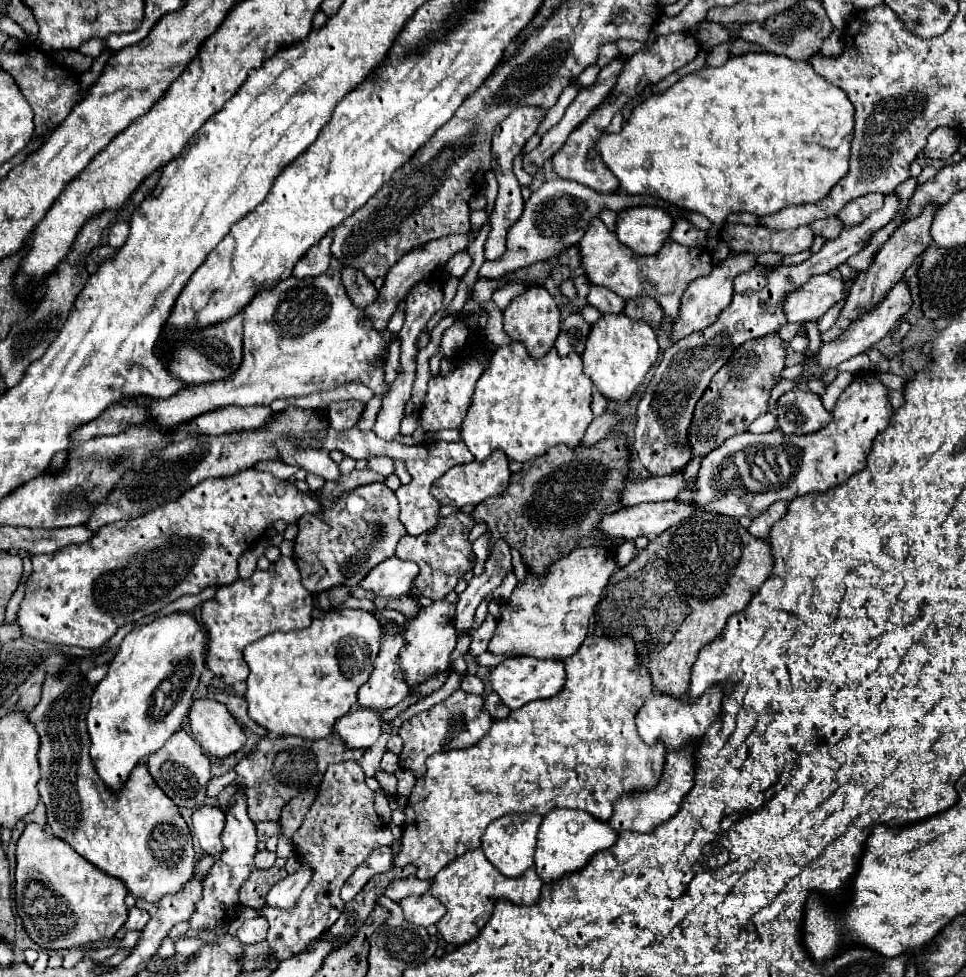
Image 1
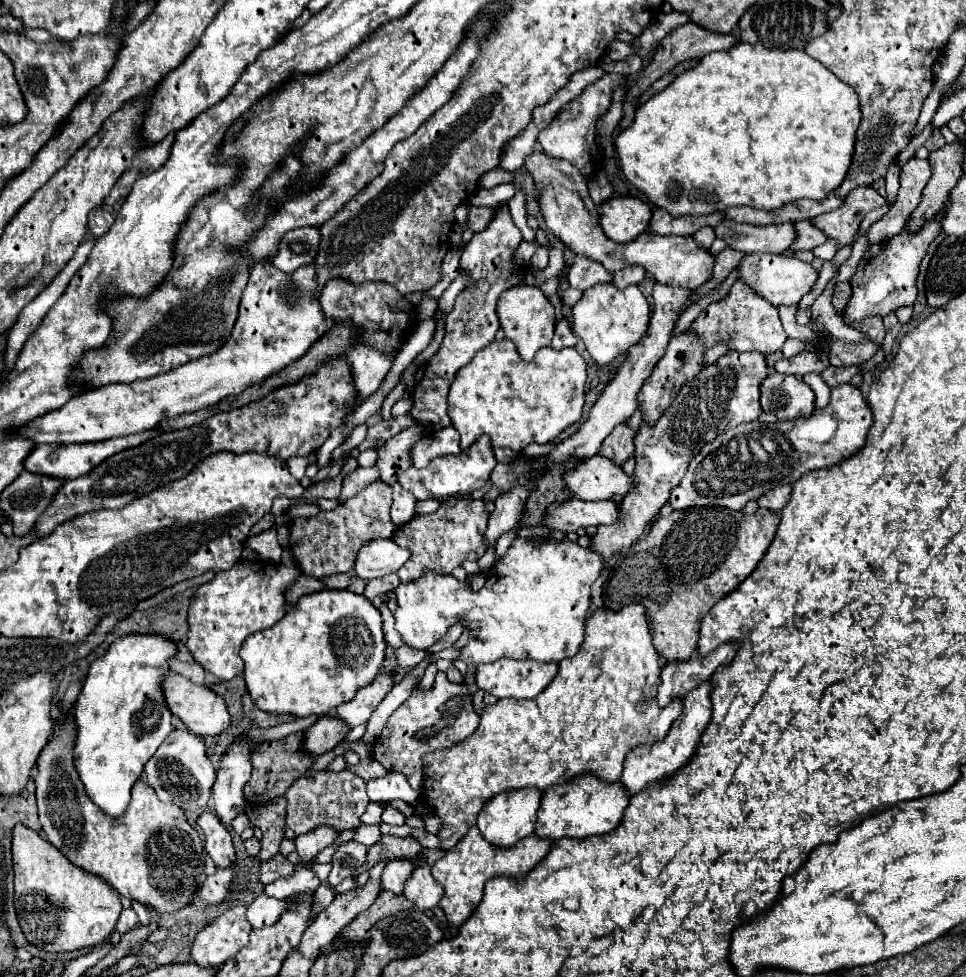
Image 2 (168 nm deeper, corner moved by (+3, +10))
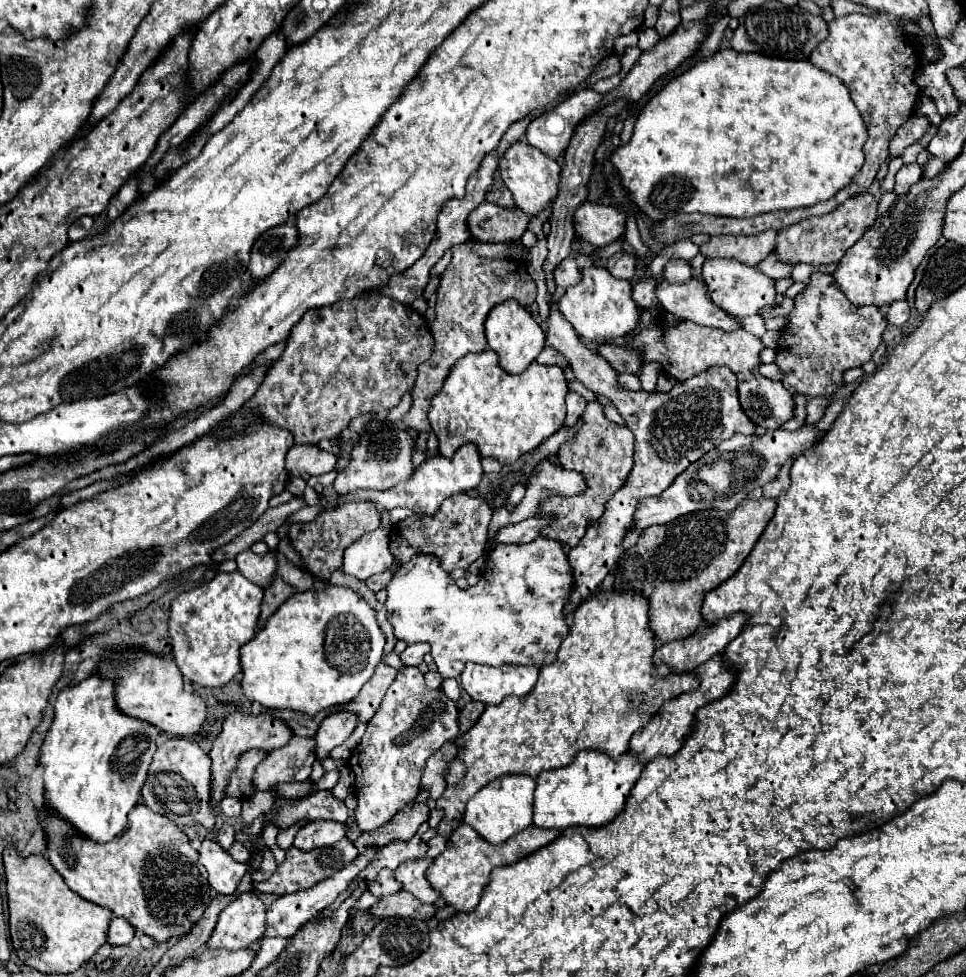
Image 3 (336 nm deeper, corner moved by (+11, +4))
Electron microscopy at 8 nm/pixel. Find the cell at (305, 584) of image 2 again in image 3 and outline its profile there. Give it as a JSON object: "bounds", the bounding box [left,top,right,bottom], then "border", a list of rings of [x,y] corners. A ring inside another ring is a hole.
{"bounds":[258,576,294,630],"border":[[[280,576],[274,578],[272,586],[264,592],[264,600],[260,606],[260,618],[258,618],[258,630],[262,630],[262,626],[268,622],[268,618],[278,610],[278,606],[282,602],[286,602],[290,596],[294,594],[294,588],[290,584],[286,584]]]}

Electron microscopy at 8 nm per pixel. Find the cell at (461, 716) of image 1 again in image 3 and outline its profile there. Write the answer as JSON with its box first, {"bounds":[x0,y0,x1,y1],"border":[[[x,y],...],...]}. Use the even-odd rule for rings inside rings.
{"bounds":[348,668,458,832],"border":[[[402,668],[398,676],[388,686],[384,700],[368,722],[364,736],[360,738],[356,750],[348,760],[348,768],[354,772],[354,796],[358,798],[358,808],[354,812],[356,824],[362,832],[376,830],[386,824],[406,802],[414,800],[420,790],[420,778],[426,766],[426,760],[448,740],[458,736],[458,708],[452,700],[440,690],[428,690],[424,684],[424,674],[418,668]]]}

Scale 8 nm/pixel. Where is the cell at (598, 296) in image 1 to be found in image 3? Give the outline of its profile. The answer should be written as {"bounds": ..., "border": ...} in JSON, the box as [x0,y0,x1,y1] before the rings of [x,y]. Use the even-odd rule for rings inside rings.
{"bounds":[554,256,580,288],"border":[[[574,256],[564,258],[564,262],[554,268],[554,282],[562,288],[570,288],[580,282],[580,266]]]}

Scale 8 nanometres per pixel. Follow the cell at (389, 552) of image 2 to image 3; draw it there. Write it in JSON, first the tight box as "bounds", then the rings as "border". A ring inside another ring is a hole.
{"bounds":[342,526,394,580],"border":[[[380,526],[378,530],[366,534],[362,540],[354,542],[344,550],[342,570],[360,580],[368,580],[370,576],[384,572],[394,562],[388,544],[390,544],[390,532],[388,528]]]}

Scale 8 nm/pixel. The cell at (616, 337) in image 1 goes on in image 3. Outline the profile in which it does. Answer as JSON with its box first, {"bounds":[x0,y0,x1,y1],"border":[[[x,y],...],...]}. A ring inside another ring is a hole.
{"bounds":[558,264,640,344],"border":[[[596,264],[582,268],[580,282],[566,290],[558,302],[558,310],[574,326],[578,336],[592,344],[600,344],[602,340],[614,336],[626,336],[630,330],[634,330],[640,318],[640,310],[632,300],[632,284],[628,280],[614,278],[604,266]]]}

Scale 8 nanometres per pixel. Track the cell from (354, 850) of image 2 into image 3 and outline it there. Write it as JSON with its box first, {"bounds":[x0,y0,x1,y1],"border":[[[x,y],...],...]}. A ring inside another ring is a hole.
{"bounds":[252,838,358,896],"border":[[[344,838],[344,840],[340,840],[340,842],[332,844],[332,846],[324,846],[320,850],[310,850],[310,852],[304,852],[304,850],[298,850],[298,848],[290,846],[286,850],[284,862],[276,868],[276,872],[266,882],[252,882],[252,886],[254,886],[254,890],[260,890],[264,894],[276,894],[276,896],[284,896],[284,894],[292,894],[292,892],[298,892],[298,890],[306,890],[306,888],[322,882],[324,878],[336,874],[336,870],[342,870],[356,856],[358,856],[358,850],[348,838]]]}

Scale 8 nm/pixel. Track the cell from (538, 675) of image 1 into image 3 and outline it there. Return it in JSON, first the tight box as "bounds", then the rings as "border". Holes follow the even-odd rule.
{"bounds":[460,664,538,704],"border":[[[466,664],[460,674],[460,686],[472,700],[498,704],[504,696],[526,696],[538,680],[536,666],[480,666]]]}

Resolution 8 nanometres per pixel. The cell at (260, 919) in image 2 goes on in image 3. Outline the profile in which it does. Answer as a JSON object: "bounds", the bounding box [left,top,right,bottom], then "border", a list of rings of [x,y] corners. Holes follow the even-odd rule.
{"bounds":[266,850,376,938],"border":[[[364,850],[362,854],[358,854],[358,858],[354,858],[354,862],[350,862],[350,866],[344,866],[342,870],[338,870],[334,876],[318,882],[318,886],[312,886],[310,890],[300,890],[294,894],[286,894],[280,896],[270,908],[268,908],[268,928],[266,928],[266,936],[282,936],[282,938],[292,938],[298,928],[312,920],[314,916],[318,916],[326,906],[330,906],[348,886],[350,882],[354,882],[358,878],[358,874],[368,866],[368,862],[374,858],[376,850]]]}

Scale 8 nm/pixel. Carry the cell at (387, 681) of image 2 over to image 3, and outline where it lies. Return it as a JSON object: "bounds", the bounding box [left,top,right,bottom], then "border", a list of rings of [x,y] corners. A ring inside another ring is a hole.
{"bounds":[314,712,358,760],"border":[[[334,712],[330,716],[326,716],[314,736],[316,740],[316,758],[324,760],[328,758],[330,750],[336,748],[338,744],[342,744],[352,730],[356,728],[358,718],[350,712]]]}

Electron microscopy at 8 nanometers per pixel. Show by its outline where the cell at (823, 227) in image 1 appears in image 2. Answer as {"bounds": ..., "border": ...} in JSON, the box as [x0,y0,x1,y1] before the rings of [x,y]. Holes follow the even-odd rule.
{"bounds":[790,220,826,252],"border":[[[798,220],[798,224],[794,224],[794,226],[796,226],[796,232],[798,232],[798,238],[790,246],[792,252],[796,252],[796,250],[814,250],[816,246],[826,242],[826,236],[822,236],[822,232],[818,232],[818,228],[814,228],[812,220]]]}

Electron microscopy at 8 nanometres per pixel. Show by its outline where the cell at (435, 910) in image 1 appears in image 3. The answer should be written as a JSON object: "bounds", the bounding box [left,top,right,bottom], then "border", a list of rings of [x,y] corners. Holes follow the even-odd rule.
{"bounds":[396,858,438,902],"border":[[[414,858],[410,862],[404,862],[402,866],[396,868],[396,880],[402,882],[404,890],[414,894],[418,900],[422,902],[436,902],[438,900],[438,892],[430,886],[430,882],[426,880],[426,868],[432,864],[432,858]]]}

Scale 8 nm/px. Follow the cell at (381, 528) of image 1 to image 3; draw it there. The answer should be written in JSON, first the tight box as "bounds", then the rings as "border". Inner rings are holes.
{"bounds":[290,502,380,580],"border":[[[350,502],[338,506],[336,510],[320,512],[312,522],[296,522],[290,526],[290,542],[302,554],[306,570],[314,576],[328,580],[334,570],[342,566],[344,550],[360,540],[366,532],[372,532],[380,526],[380,514],[370,502]]]}

